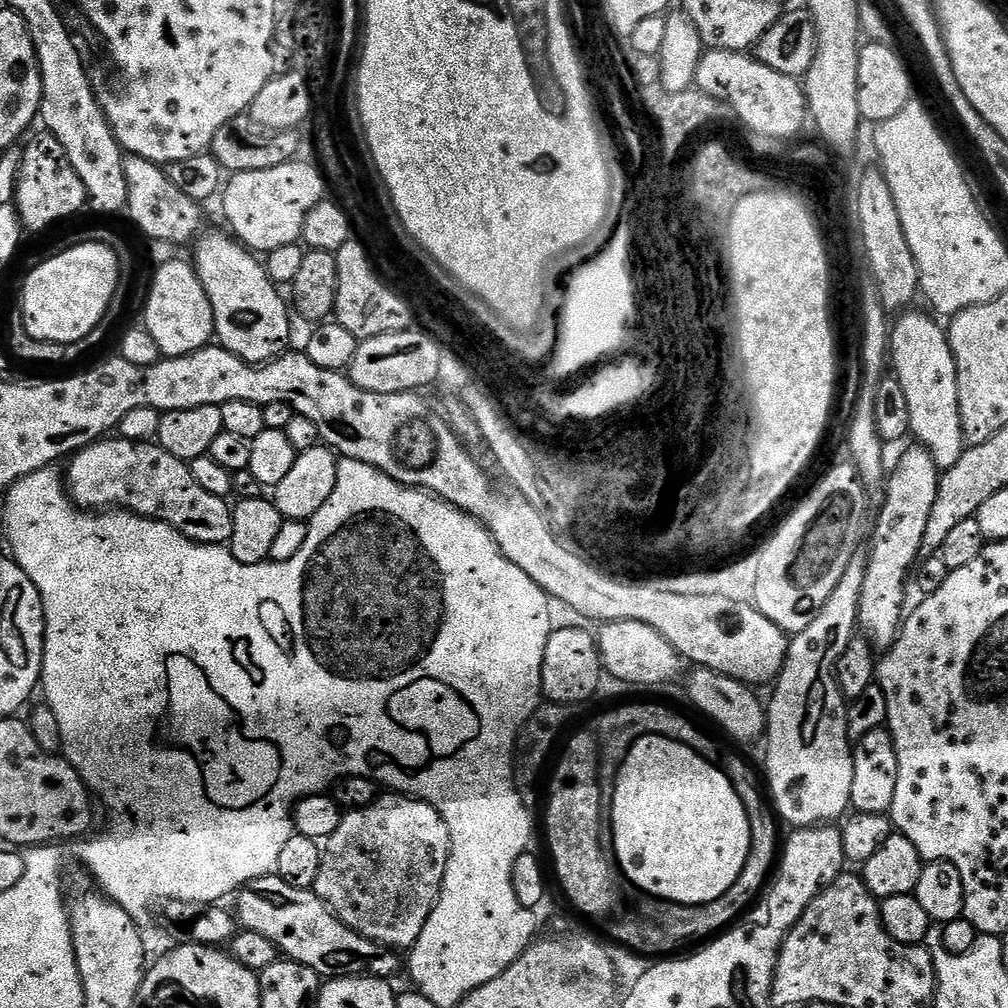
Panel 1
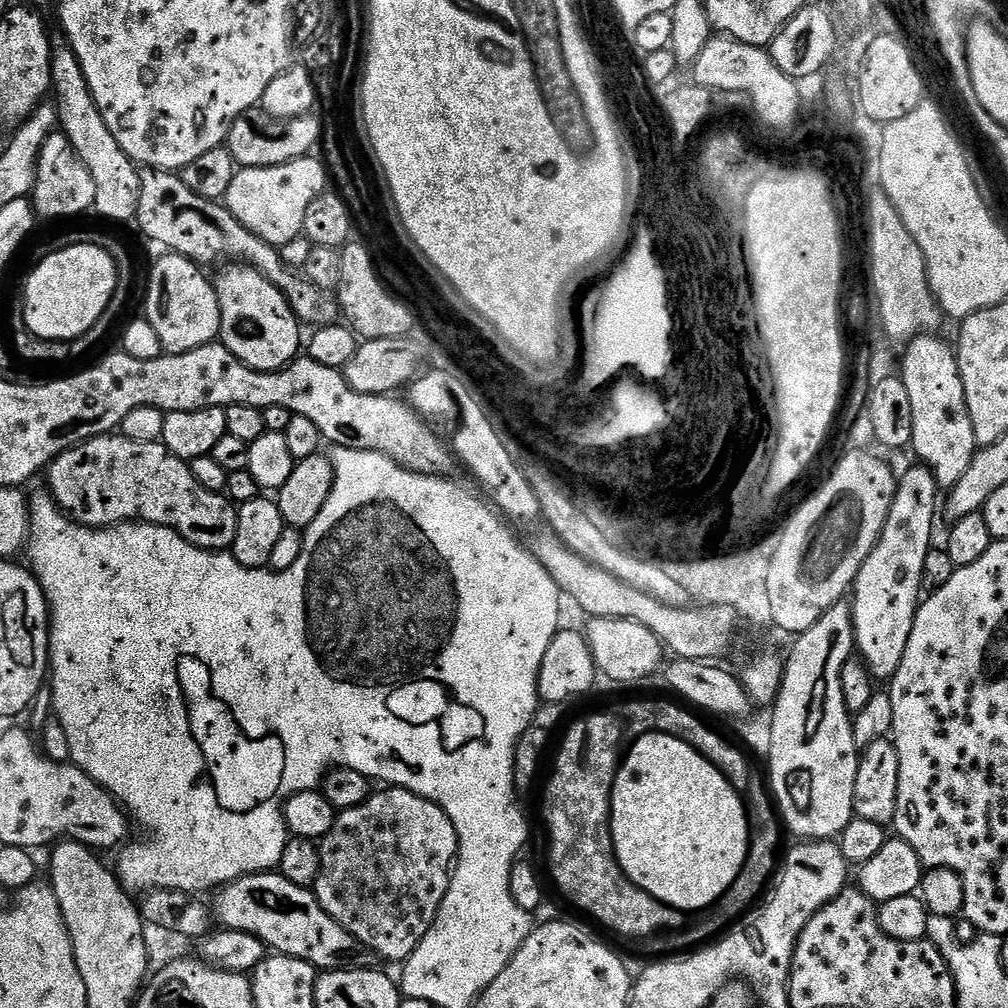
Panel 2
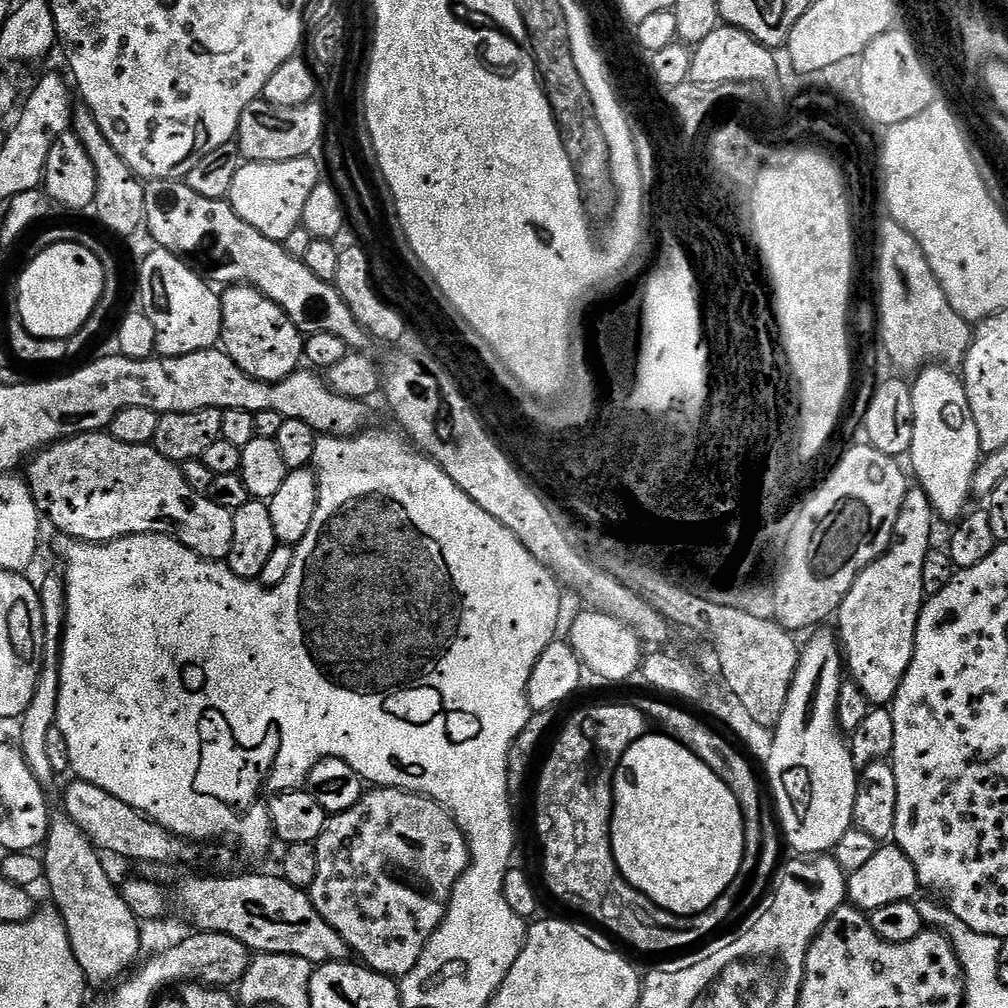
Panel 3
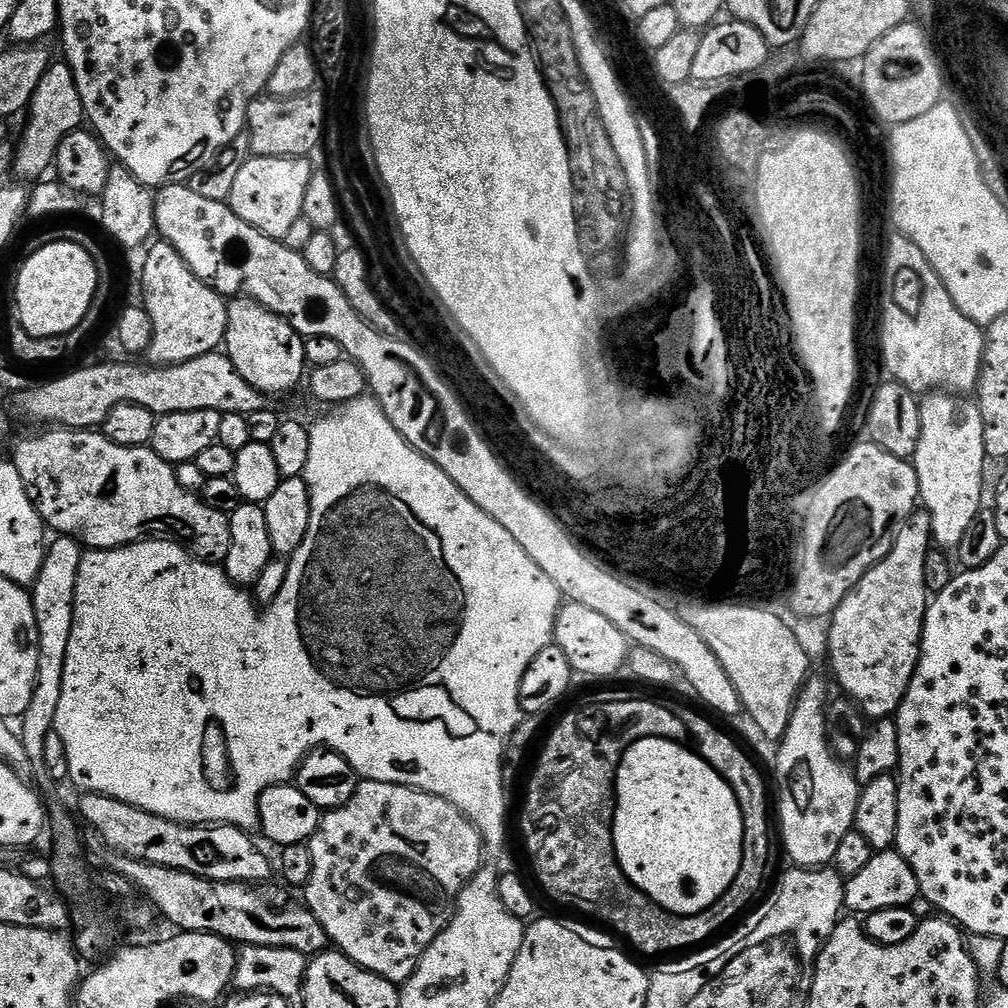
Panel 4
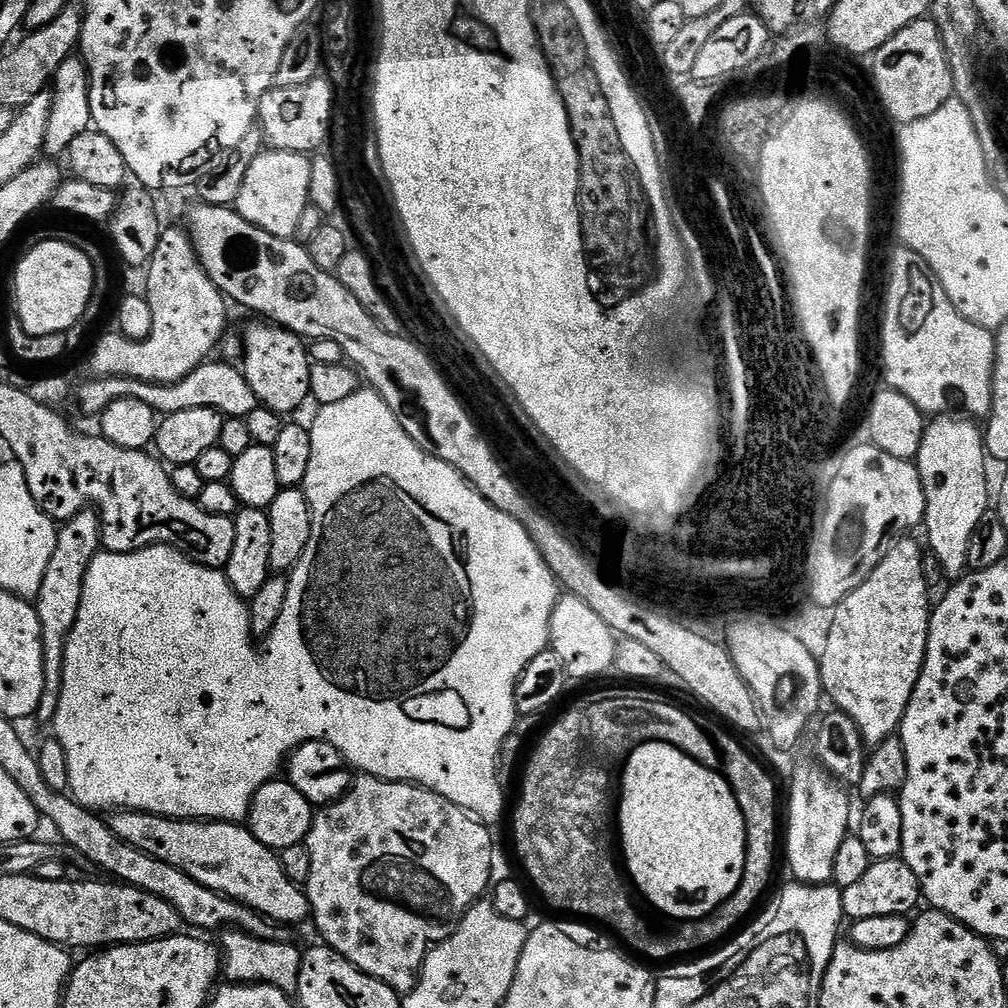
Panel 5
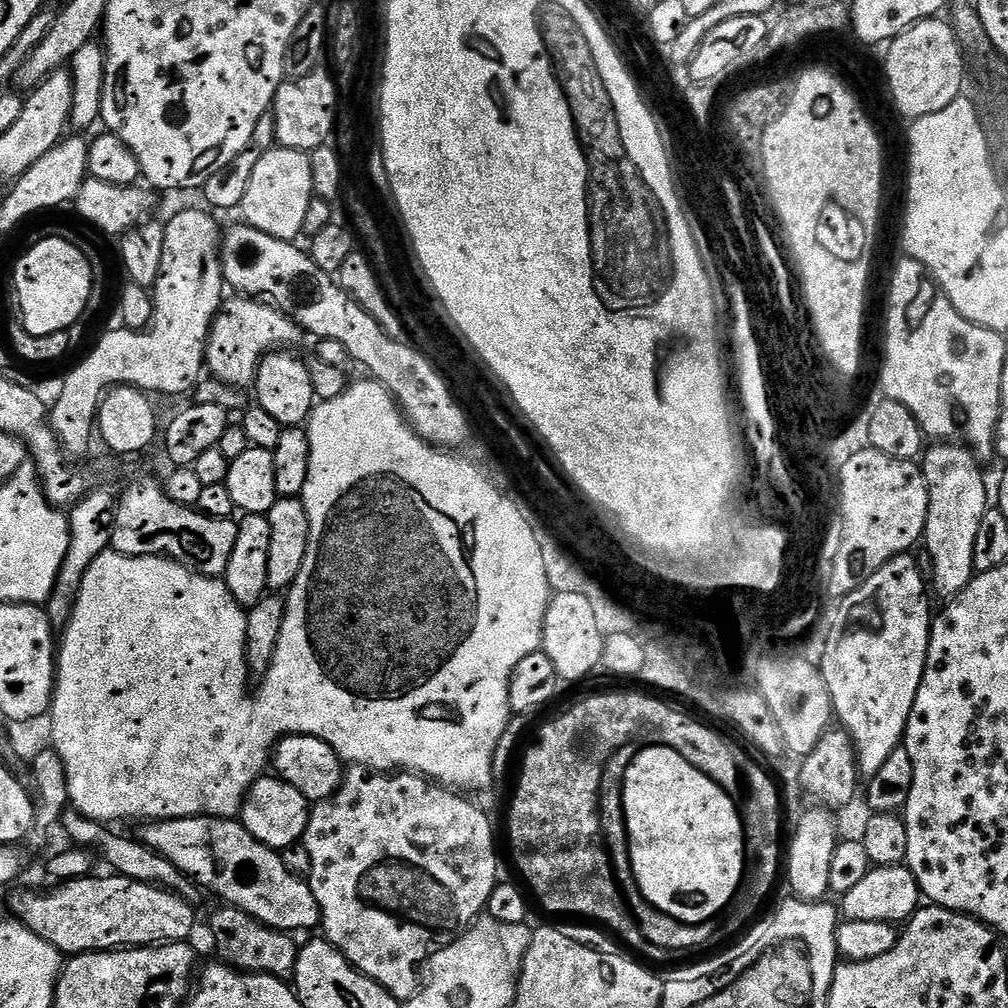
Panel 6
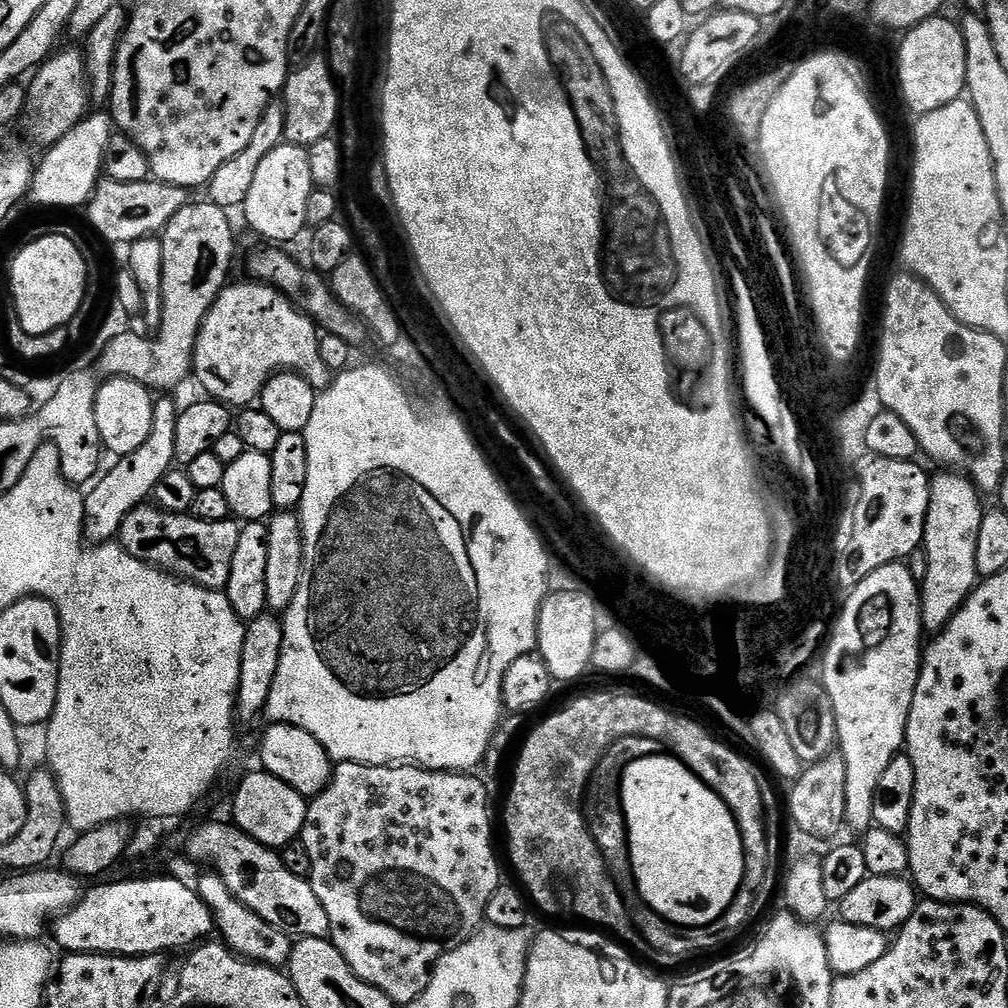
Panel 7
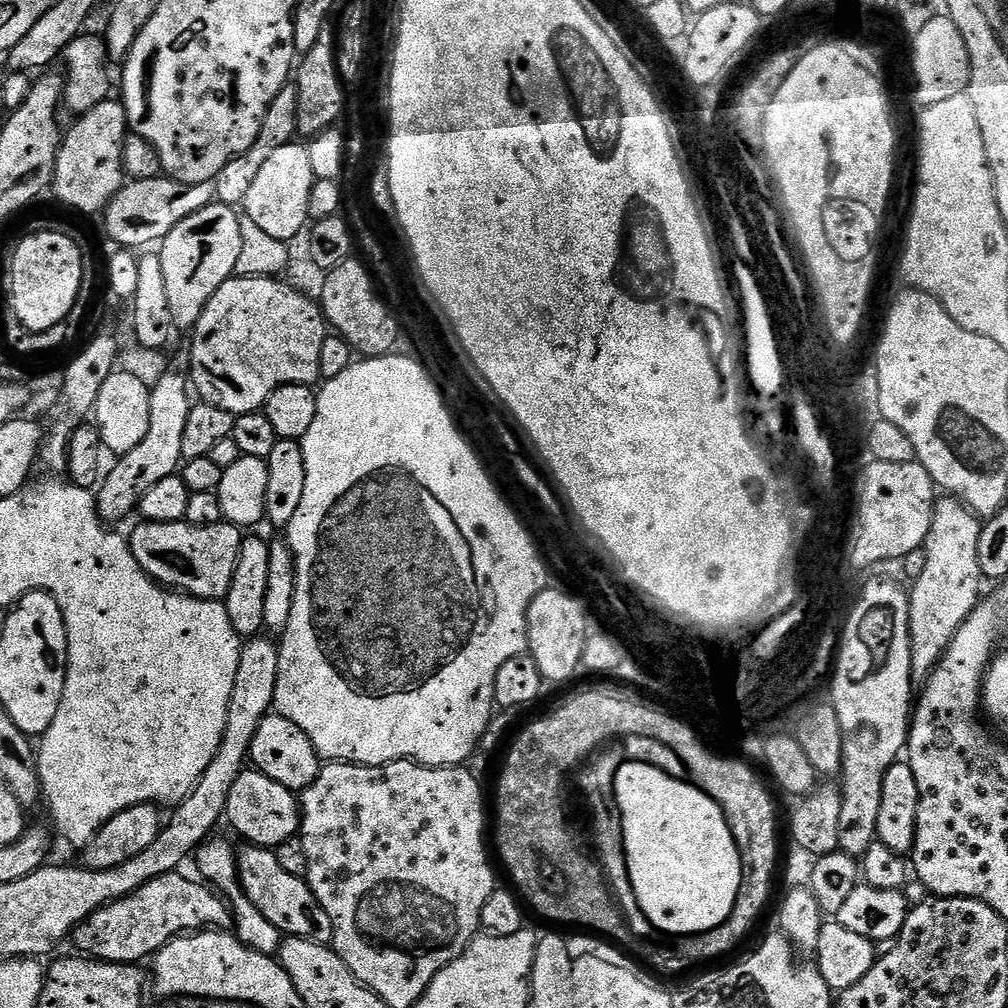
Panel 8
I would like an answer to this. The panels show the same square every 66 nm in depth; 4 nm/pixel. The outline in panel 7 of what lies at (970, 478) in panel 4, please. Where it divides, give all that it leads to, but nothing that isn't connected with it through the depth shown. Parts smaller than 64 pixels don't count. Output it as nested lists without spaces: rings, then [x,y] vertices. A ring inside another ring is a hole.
[[[940,470],[937,476],[931,477],[930,506],[922,545],[922,552],[928,555],[928,565],[924,568],[920,594],[920,617],[924,620],[925,633],[942,631],[978,583],[974,546],[978,546],[978,526],[982,526],[986,511],[980,499],[976,485],[955,470]]]

